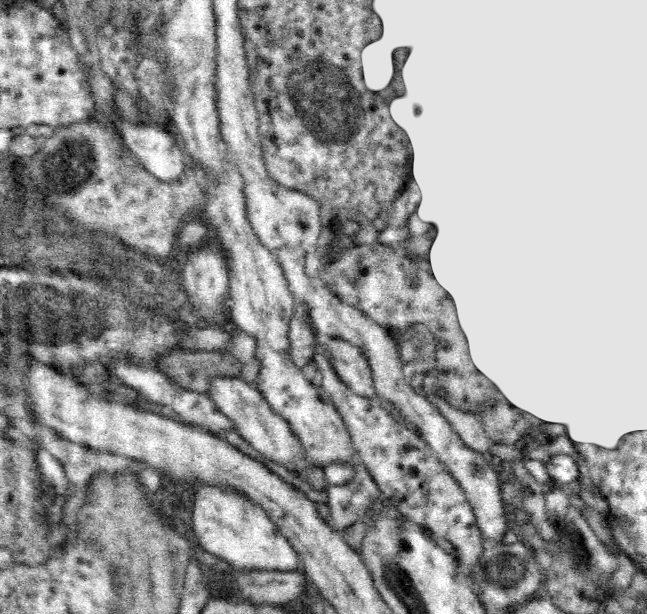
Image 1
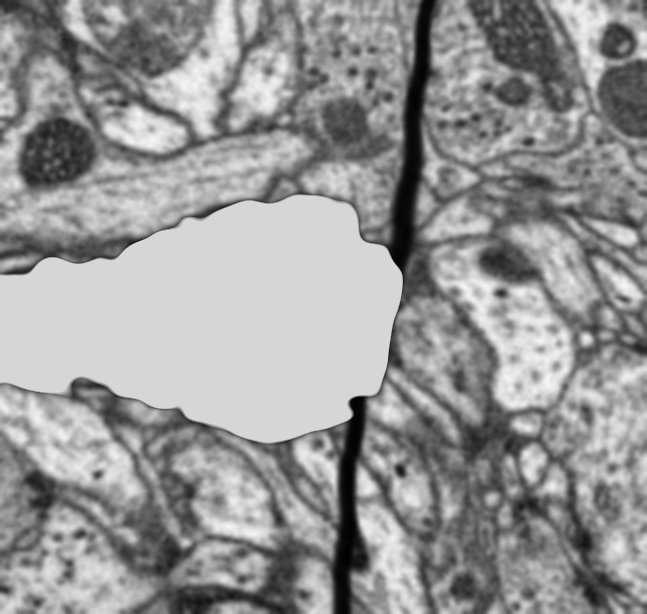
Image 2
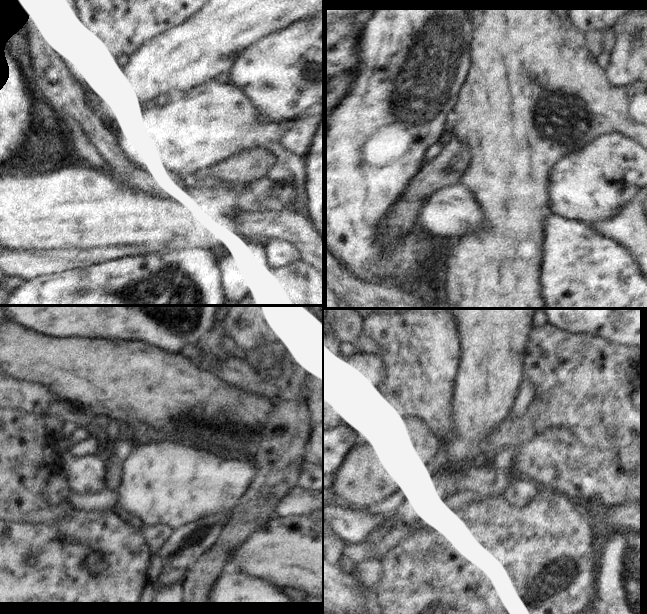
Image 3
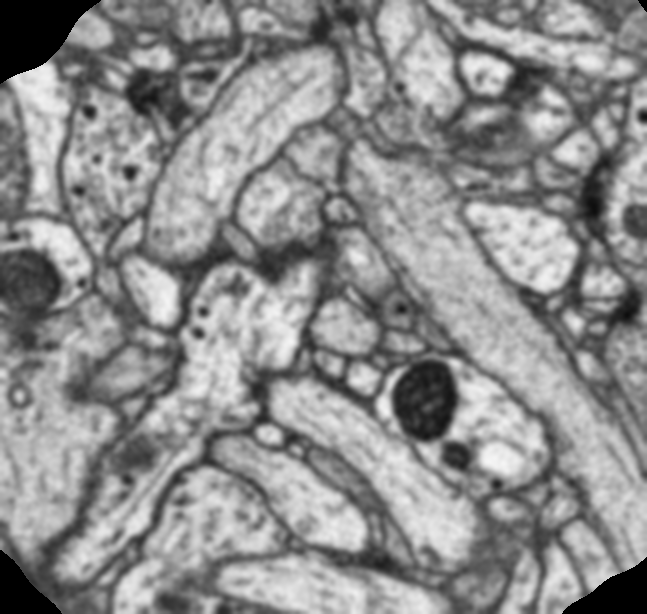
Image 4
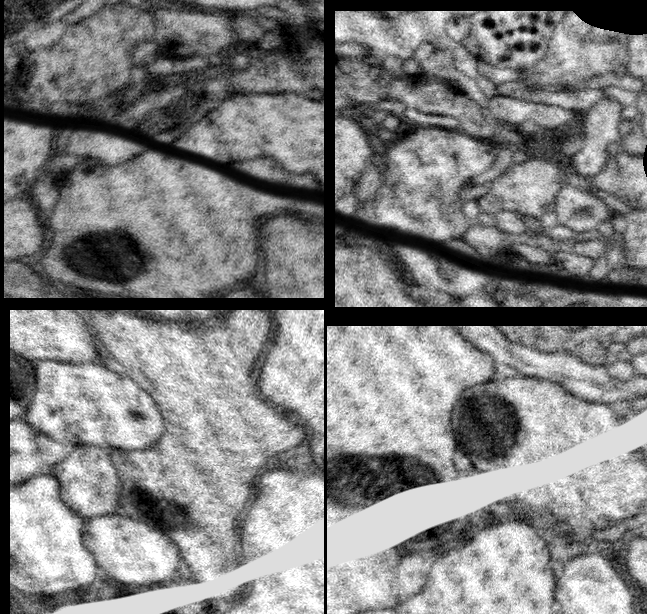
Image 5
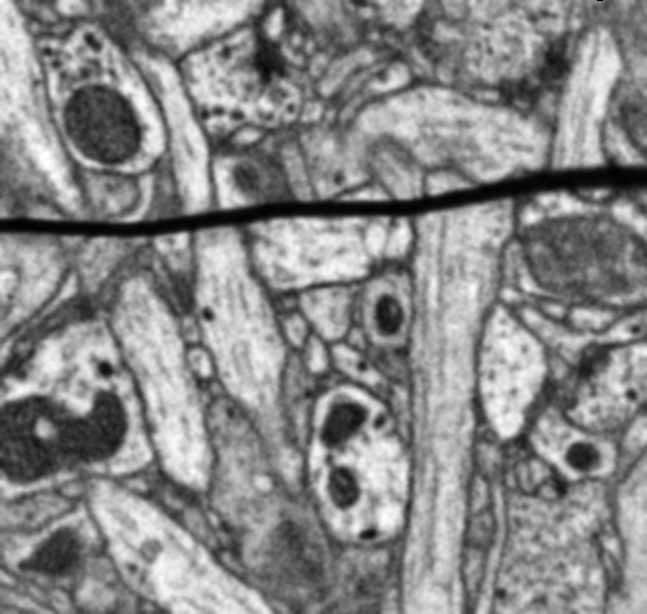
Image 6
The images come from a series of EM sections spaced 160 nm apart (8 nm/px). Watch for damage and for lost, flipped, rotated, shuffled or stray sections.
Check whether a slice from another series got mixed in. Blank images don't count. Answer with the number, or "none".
5

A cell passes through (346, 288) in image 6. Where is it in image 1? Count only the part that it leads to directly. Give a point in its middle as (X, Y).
(352, 367)

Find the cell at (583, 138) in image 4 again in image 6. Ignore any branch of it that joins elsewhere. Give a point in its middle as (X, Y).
(599, 317)

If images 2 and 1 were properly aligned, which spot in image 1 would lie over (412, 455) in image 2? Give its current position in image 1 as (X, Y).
(434, 459)

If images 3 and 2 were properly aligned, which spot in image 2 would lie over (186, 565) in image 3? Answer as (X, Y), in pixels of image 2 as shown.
(589, 305)

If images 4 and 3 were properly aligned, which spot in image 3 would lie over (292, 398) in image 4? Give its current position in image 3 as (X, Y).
(301, 196)

